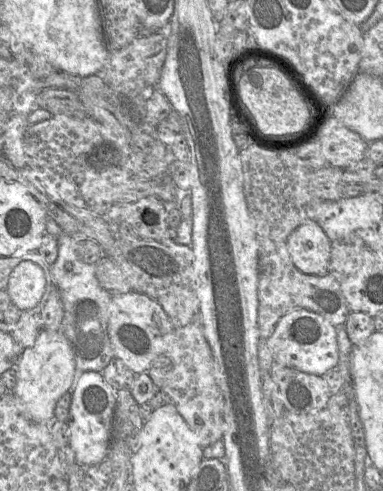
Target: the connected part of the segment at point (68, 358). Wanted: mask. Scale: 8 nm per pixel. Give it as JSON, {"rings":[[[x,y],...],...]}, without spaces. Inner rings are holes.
{"rings":[[[43,331],[34,346],[22,350],[16,365],[17,383],[13,393],[24,405],[24,414],[35,423],[50,423],[58,400],[70,392],[75,370],[73,350],[63,331]]]}

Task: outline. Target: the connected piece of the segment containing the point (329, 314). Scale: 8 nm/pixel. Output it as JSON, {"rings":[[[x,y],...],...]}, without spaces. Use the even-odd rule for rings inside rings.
{"rings":[[[258,237],[258,328],[262,341],[272,334],[279,319],[287,312],[305,308],[322,315],[335,327],[343,327],[351,313],[340,284],[329,272],[310,275],[299,271],[293,264],[286,241]]]}

